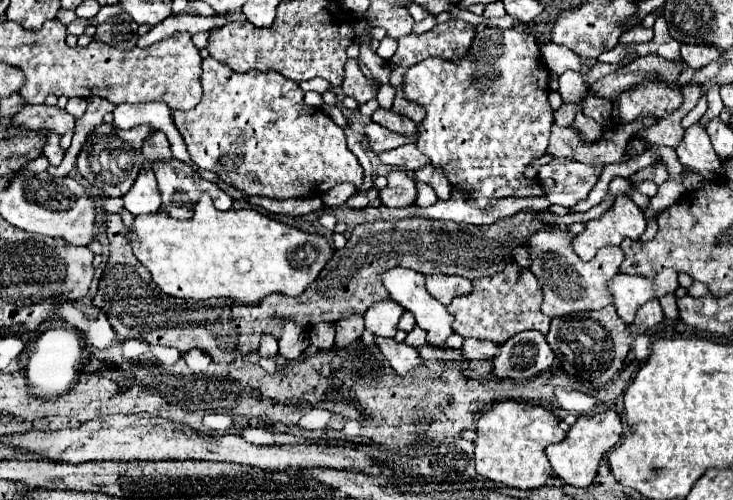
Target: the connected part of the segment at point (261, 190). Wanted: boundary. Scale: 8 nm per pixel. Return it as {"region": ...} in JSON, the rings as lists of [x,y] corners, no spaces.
{"region":[[[212,57],[202,61],[200,79],[204,89],[202,101],[192,111],[172,111],[174,125],[184,137],[190,159],[198,169],[218,173],[224,183],[244,191],[246,195],[260,195],[278,201],[290,197],[324,197],[340,183],[360,187],[364,169],[348,149],[344,131],[322,109],[302,103],[304,91],[296,81],[282,77],[282,73],[274,73],[274,69],[266,73],[236,73]]]}

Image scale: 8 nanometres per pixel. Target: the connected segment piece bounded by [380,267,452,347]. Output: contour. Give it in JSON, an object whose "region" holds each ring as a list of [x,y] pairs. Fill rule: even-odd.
{"region":[[[394,267],[394,269],[384,271],[380,279],[382,279],[382,285],[386,287],[386,291],[390,293],[390,297],[392,297],[394,301],[398,301],[404,309],[412,311],[414,317],[418,319],[416,323],[418,323],[422,329],[428,331],[428,341],[430,341],[430,345],[434,345],[434,347],[446,347],[444,341],[446,341],[448,335],[452,333],[452,327],[450,327],[452,315],[446,311],[446,307],[444,307],[438,299],[434,299],[434,297],[426,291],[426,287],[424,287],[424,275],[422,275],[422,273],[414,273],[412,269]]]}

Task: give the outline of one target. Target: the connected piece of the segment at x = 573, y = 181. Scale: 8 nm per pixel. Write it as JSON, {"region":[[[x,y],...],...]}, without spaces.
{"region":[[[554,157],[550,163],[540,167],[538,183],[552,205],[574,207],[578,201],[588,197],[592,187],[598,183],[602,169],[604,165],[586,165]]]}

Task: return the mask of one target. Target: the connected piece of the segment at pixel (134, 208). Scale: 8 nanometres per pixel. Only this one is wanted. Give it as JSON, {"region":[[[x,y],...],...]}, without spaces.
{"region":[[[142,169],[142,173],[138,173],[138,179],[134,181],[132,189],[122,197],[122,201],[132,215],[154,213],[160,209],[160,191],[156,187],[156,177],[152,169]]]}

